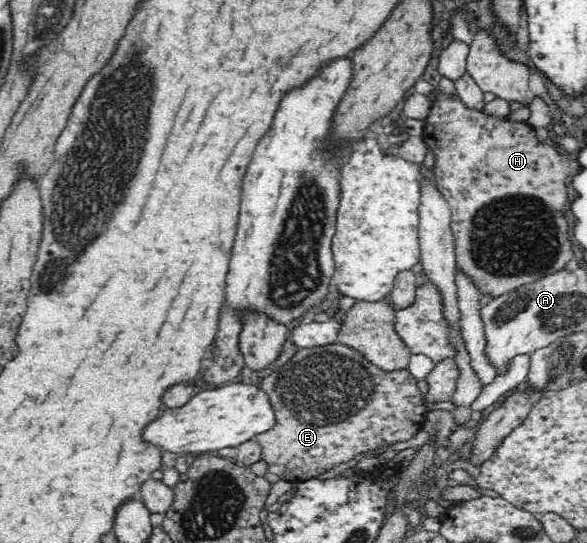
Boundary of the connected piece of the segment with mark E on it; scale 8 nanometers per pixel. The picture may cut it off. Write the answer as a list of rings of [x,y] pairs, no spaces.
[[[338,342],[325,346],[299,349],[293,358],[287,359],[287,363],[279,367],[277,371],[273,371],[273,373],[269,373],[266,377],[261,378],[261,383],[257,385],[257,388],[261,388],[269,397],[269,402],[273,405],[272,409],[275,415],[275,425],[273,425],[271,429],[268,429],[267,432],[260,433],[260,435],[254,437],[255,441],[261,446],[263,461],[266,461],[269,464],[269,471],[275,473],[275,475],[279,475],[281,480],[288,482],[303,482],[341,465],[341,463],[345,463],[345,461],[353,459],[360,453],[413,439],[413,437],[419,433],[419,430],[422,429],[424,419],[427,417],[427,412],[429,411],[425,405],[426,399],[423,399],[421,393],[417,389],[417,382],[417,379],[413,378],[407,369],[385,372],[383,369],[377,368],[377,366],[369,362],[369,360],[355,349],[349,348],[349,346],[342,345]]]

